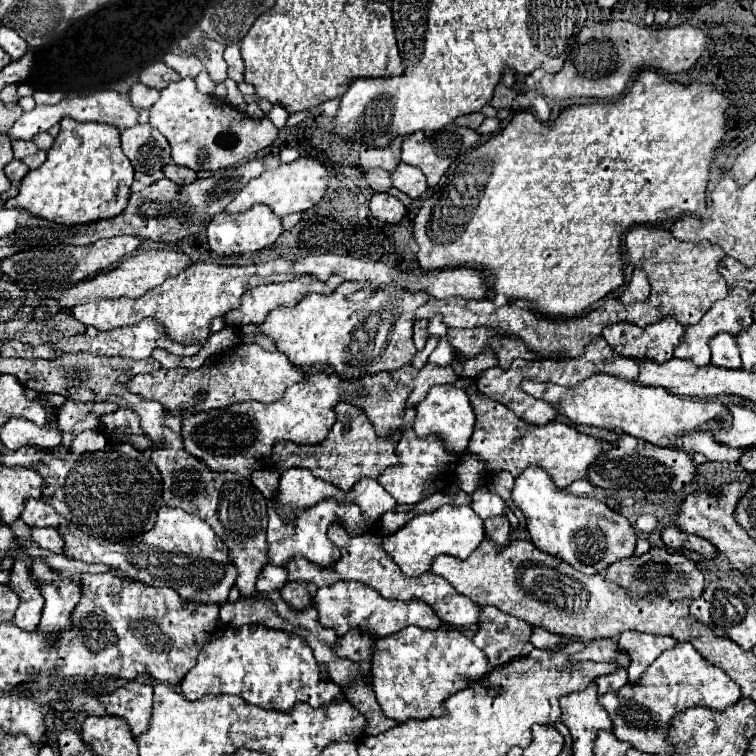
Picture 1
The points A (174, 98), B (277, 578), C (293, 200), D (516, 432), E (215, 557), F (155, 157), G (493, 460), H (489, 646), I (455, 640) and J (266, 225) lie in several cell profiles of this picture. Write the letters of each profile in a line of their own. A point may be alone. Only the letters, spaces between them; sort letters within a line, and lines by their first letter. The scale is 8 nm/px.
A
B
C
D G
E
F
H
I
J

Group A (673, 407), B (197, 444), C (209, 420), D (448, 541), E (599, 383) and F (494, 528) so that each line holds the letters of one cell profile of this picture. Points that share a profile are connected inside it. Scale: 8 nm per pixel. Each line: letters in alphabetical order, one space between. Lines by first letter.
A E
B C
D
F

